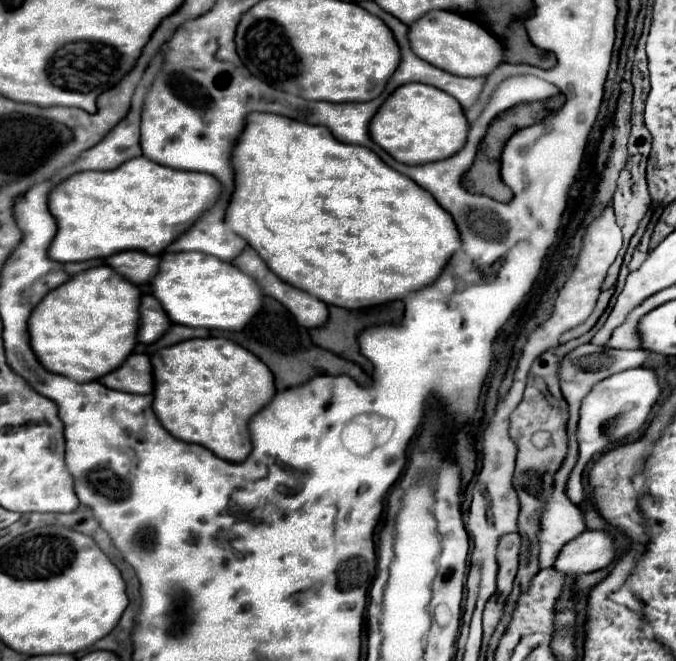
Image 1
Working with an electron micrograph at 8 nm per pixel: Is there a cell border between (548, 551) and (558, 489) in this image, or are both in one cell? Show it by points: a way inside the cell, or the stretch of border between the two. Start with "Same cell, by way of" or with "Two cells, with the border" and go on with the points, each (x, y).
Same cell, by way of (553, 548)

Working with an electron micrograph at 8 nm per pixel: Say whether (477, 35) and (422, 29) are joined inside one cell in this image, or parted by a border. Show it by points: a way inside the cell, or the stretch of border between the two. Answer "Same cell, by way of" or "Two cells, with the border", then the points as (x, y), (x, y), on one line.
Same cell, by way of (472, 31)

